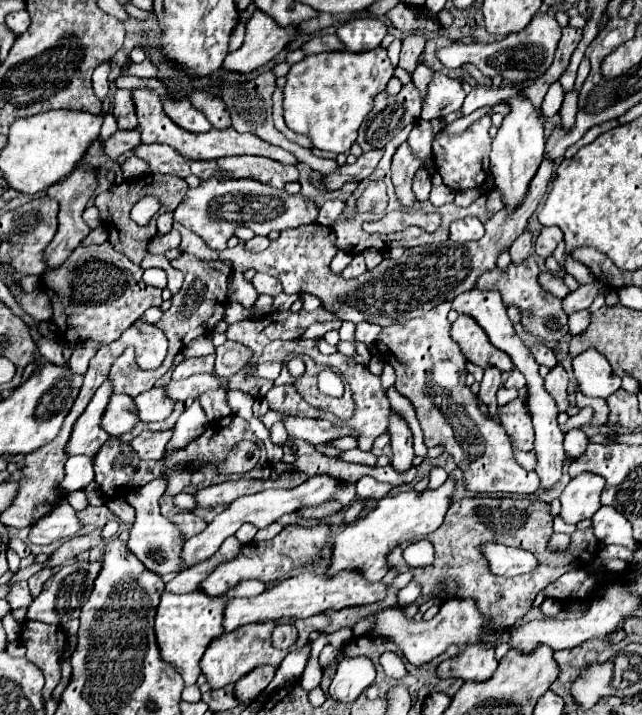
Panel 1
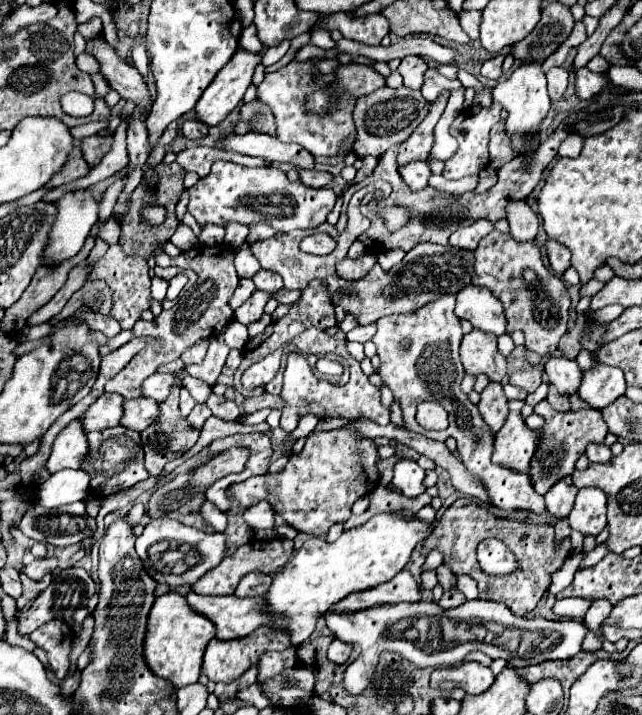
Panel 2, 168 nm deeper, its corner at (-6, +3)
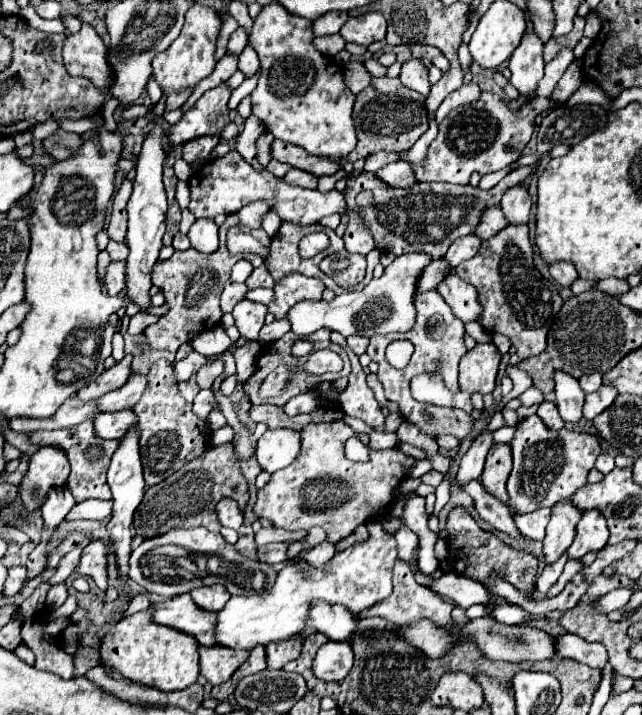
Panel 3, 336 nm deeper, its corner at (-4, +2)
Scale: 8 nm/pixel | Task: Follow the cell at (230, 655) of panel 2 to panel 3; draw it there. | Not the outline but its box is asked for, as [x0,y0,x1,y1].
[198,647,248,685]

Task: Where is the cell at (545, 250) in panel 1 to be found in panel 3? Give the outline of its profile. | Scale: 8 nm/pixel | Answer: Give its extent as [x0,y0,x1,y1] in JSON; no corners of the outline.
[550,261,578,287]

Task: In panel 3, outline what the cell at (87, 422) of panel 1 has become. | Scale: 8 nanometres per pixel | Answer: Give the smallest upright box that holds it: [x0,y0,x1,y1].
[20,445,70,513]

